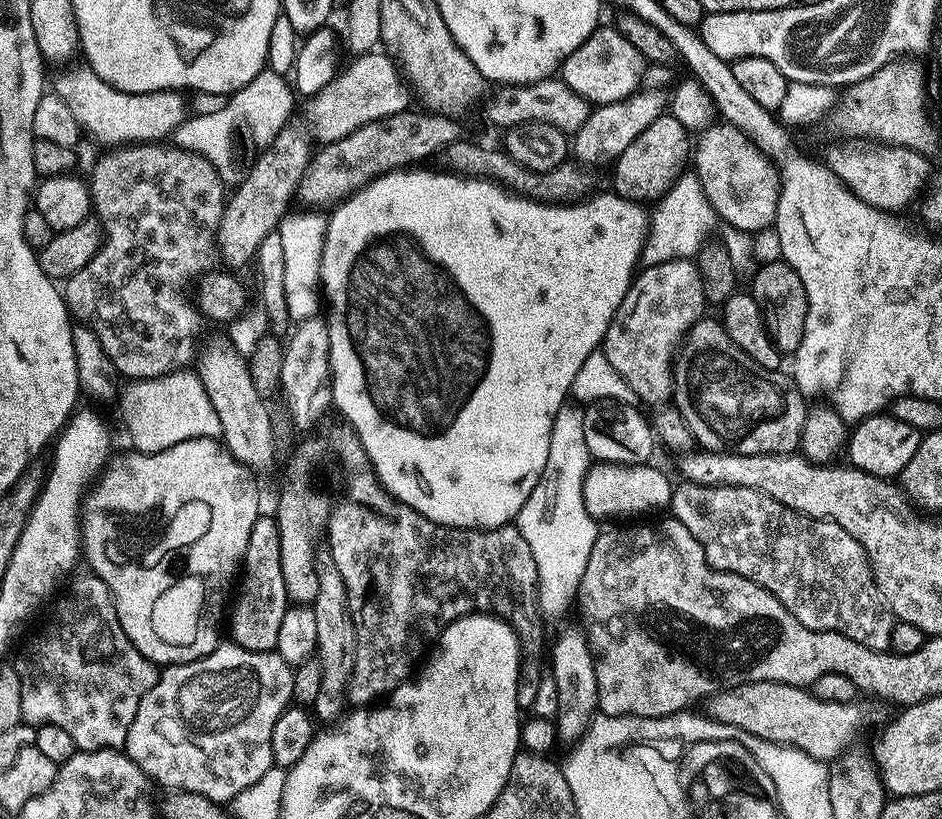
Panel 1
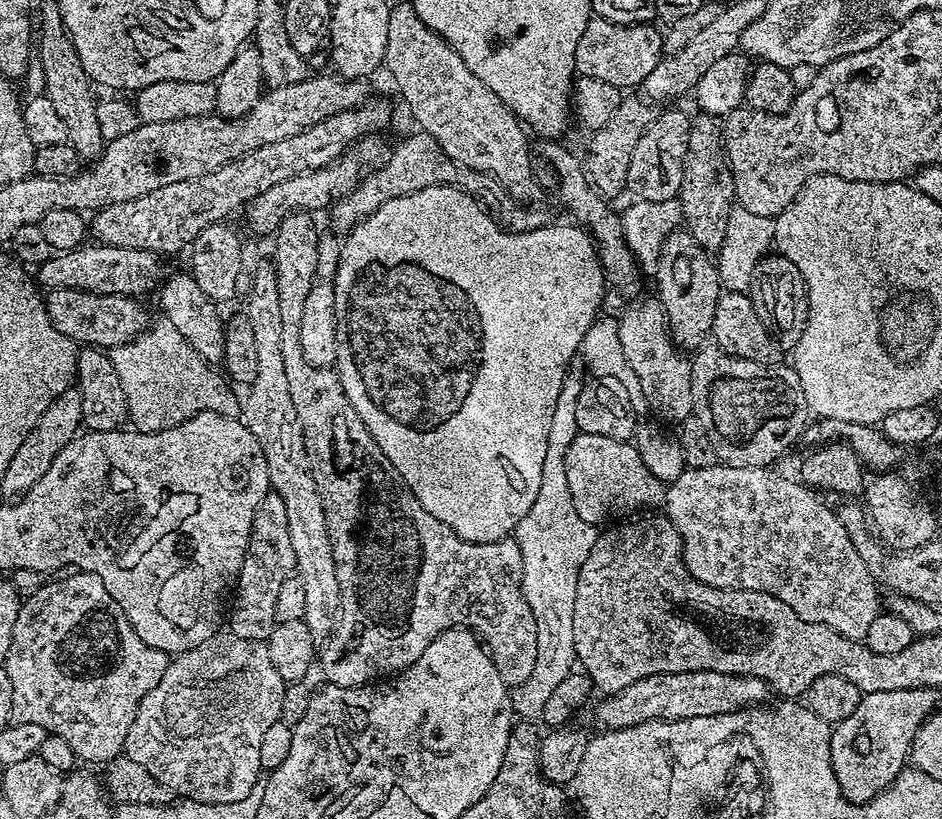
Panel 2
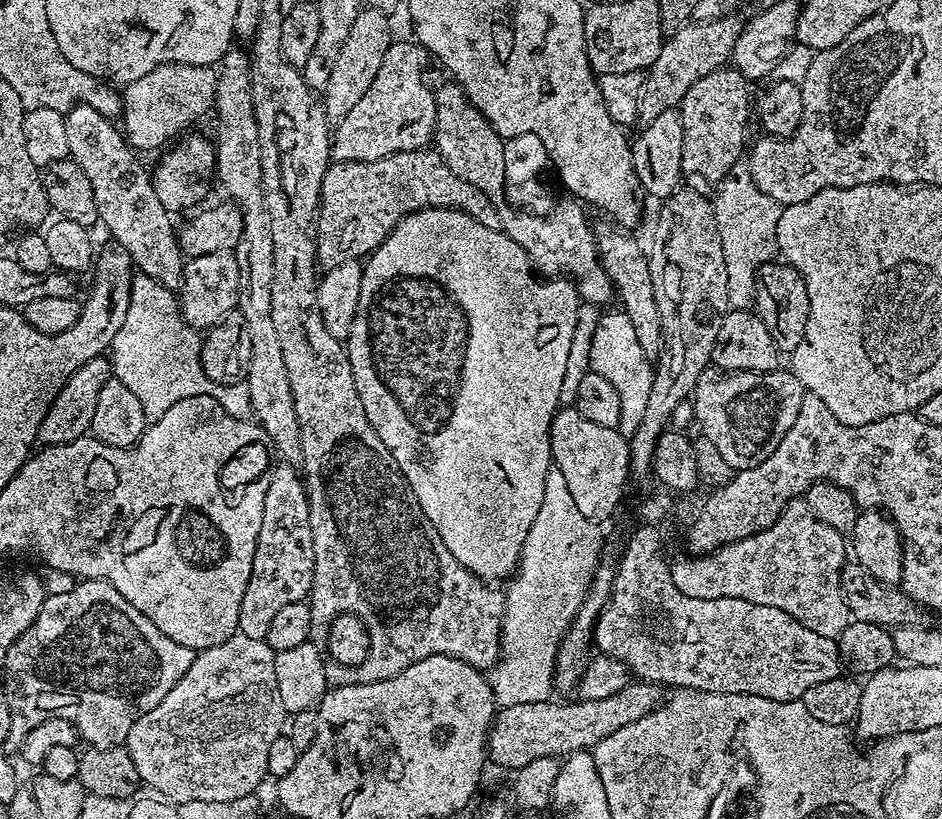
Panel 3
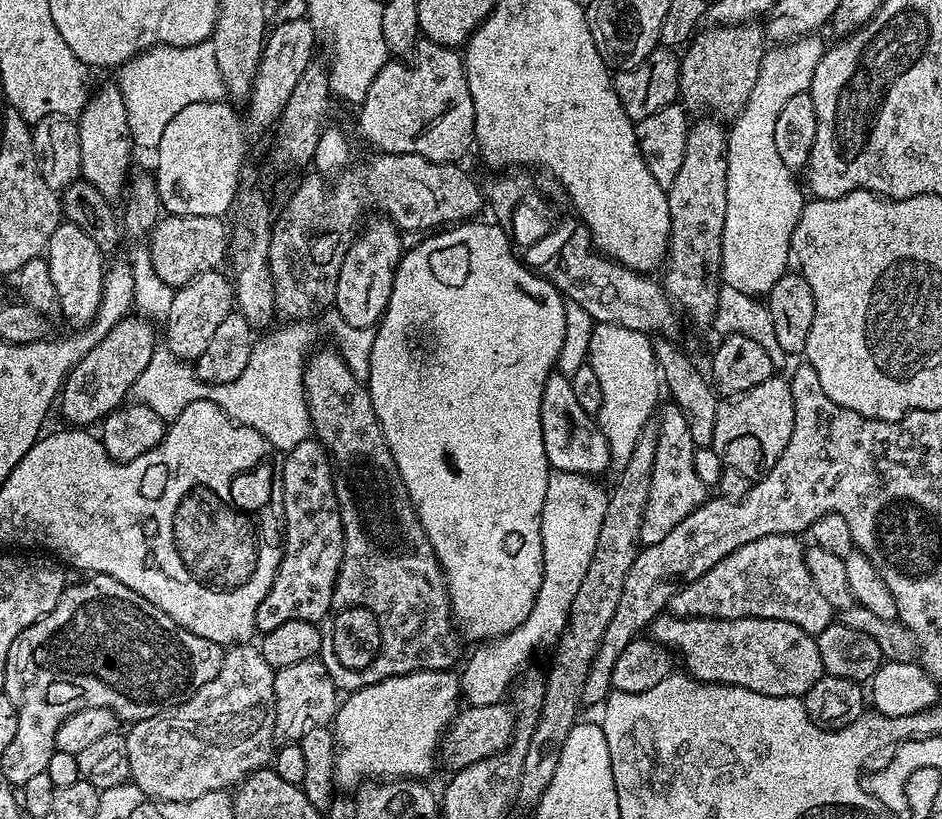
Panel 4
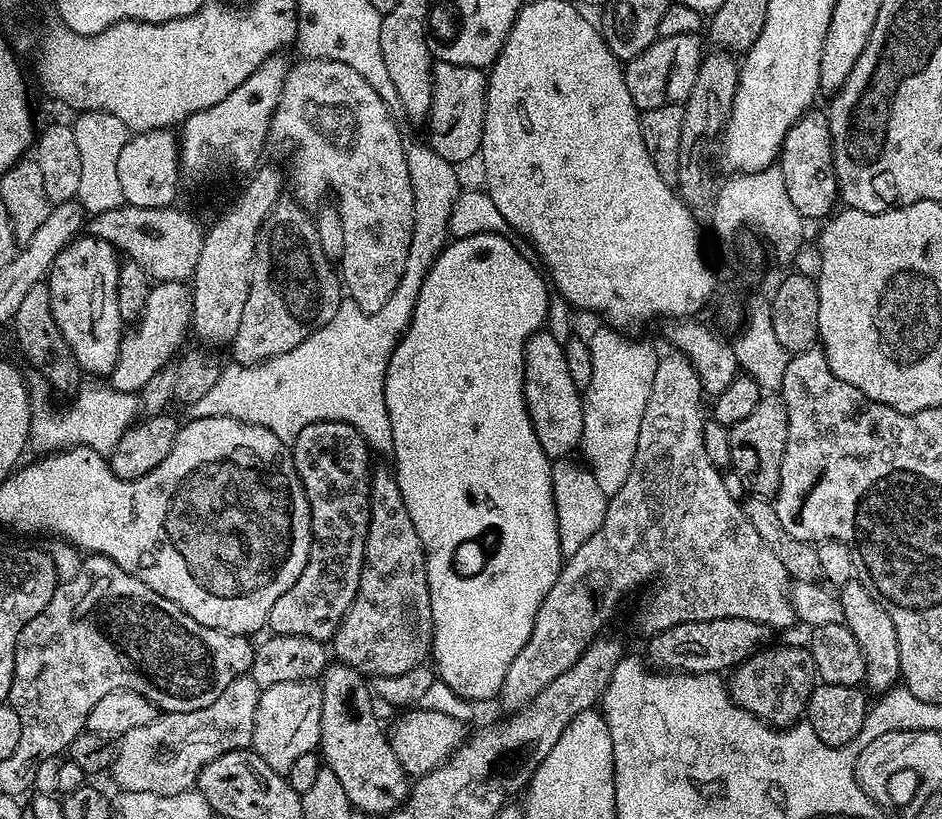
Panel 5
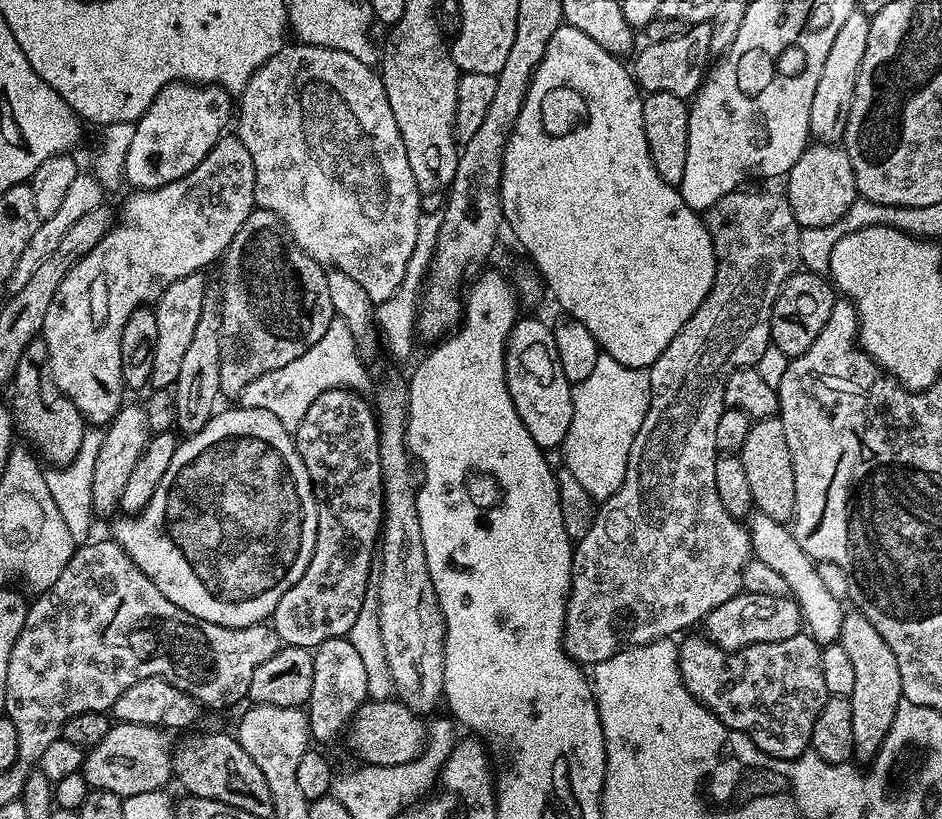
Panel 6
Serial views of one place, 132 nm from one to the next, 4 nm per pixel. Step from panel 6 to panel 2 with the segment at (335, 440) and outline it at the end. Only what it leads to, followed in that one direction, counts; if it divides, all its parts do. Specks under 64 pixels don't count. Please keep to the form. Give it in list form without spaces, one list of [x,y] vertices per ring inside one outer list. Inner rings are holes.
[[[269,491],[262,498],[262,502],[258,506],[256,511],[256,517],[252,523],[252,538],[248,542],[248,552],[244,556],[244,565],[240,567],[240,574],[234,584],[234,592],[236,588],[236,609],[232,612],[232,628],[230,628],[231,635],[237,636],[238,638],[246,638],[247,640],[258,640],[261,642],[267,641],[268,637],[271,636],[274,625],[277,623],[276,618],[276,607],[278,606],[278,594],[282,591],[282,586],[288,581],[288,577],[293,575],[297,571],[296,566],[296,554],[294,552],[294,542],[290,540],[290,522],[287,518],[286,502],[282,500],[279,493]]]

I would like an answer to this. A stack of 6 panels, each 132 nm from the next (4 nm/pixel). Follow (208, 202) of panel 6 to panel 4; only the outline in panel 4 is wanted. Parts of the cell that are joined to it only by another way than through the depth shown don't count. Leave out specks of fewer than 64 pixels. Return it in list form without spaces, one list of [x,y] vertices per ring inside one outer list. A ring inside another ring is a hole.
[[[62,222],[50,234],[50,242],[46,249],[46,259],[50,266],[50,275],[54,286],[58,289],[61,317],[72,326],[87,326],[98,314],[98,306],[102,302],[102,286],[104,285],[105,253],[78,226]]]

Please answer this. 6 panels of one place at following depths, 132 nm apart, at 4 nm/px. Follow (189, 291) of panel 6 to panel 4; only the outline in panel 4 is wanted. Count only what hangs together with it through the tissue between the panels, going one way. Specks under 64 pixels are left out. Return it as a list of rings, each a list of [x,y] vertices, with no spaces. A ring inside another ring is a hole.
[[[140,314],[125,316],[102,342],[98,342],[98,346],[94,346],[94,350],[90,350],[90,354],[86,354],[86,358],[72,367],[58,397],[58,412],[60,408],[69,425],[99,425],[105,416],[129,399],[134,382],[138,382],[138,374],[146,370],[158,347],[158,332],[152,329],[152,324],[151,319]]]

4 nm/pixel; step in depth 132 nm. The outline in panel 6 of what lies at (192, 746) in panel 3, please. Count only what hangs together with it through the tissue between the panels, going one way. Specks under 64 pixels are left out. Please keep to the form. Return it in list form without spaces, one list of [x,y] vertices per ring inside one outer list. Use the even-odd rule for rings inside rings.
[[[113,723],[106,738],[87,749],[82,775],[89,789],[110,790],[122,798],[161,791],[165,787],[163,784],[168,779],[171,781],[174,776],[174,756],[170,748],[168,752],[164,736],[165,733],[159,728]]]

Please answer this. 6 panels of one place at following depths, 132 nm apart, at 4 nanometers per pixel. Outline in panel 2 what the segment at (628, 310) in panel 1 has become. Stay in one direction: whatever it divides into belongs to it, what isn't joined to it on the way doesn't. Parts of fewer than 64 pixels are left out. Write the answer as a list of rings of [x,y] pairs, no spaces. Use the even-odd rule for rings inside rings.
[[[659,299],[644,300],[633,303],[633,308],[628,308],[624,312],[624,317],[619,317],[620,337],[622,338],[622,350],[630,362],[630,366],[636,374],[638,380],[642,382],[642,392],[646,394],[648,412],[651,415],[661,416],[664,420],[669,420],[673,426],[679,425],[685,418],[693,415],[694,405],[692,402],[692,365],[682,355],[681,349],[672,342],[672,336],[668,332],[668,319],[664,317],[664,308]]]

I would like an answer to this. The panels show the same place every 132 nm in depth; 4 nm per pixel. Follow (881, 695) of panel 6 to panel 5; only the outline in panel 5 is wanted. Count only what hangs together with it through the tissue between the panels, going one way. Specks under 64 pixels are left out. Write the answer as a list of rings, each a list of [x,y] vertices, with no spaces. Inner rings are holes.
[[[854,578],[850,582],[839,585],[838,597],[844,608],[844,621],[850,634],[858,640],[858,646],[862,650],[862,658],[866,666],[864,675],[867,687],[873,688],[876,694],[883,694],[889,688],[897,687],[901,679],[900,655],[898,654],[898,634],[894,630],[894,622],[890,622],[890,614],[868,593],[865,584]]]

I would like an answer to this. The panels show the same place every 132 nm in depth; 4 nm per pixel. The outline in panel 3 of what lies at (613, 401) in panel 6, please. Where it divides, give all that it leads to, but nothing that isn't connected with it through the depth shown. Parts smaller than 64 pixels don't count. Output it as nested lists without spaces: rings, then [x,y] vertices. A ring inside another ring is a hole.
[[[605,311],[601,315],[590,346],[590,369],[602,374],[602,378],[606,378],[606,382],[611,382],[618,390],[618,402],[622,402],[619,430],[622,435],[631,438],[634,430],[638,430],[638,426],[642,423],[646,406],[650,406],[654,364],[642,350],[641,343],[637,339],[637,331],[634,330],[634,325],[625,311]]]

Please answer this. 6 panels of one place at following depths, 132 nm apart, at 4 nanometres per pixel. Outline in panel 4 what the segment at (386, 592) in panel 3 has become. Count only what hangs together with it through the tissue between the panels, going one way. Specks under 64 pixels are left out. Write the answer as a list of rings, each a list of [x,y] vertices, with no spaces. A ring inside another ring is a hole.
[[[313,351],[307,357],[308,365],[303,365],[302,368],[304,397],[312,419],[312,430],[315,439],[328,449],[334,465],[336,503],[340,506],[340,521],[344,527],[344,557],[340,563],[340,573],[336,579],[332,598],[338,598],[340,590],[346,590],[346,592],[338,600],[338,610],[331,608],[326,620],[341,622],[342,614],[348,614],[356,609],[371,617],[378,626],[378,660],[372,662],[372,668],[366,666],[364,672],[338,672],[334,677],[336,666],[324,664],[331,679],[344,676],[343,691],[349,693],[356,691],[357,688],[374,686],[374,682],[394,680],[411,672],[447,672],[455,669],[461,659],[461,637],[452,619],[448,578],[410,502],[408,487],[402,482],[402,474],[394,462],[394,454],[390,454],[390,446],[386,446],[386,438],[374,414],[368,389],[350,370],[348,363],[340,357],[339,351],[331,351]],[[360,592],[366,594],[370,604],[362,600],[362,596],[358,596]],[[456,659],[458,659],[457,664]]]

